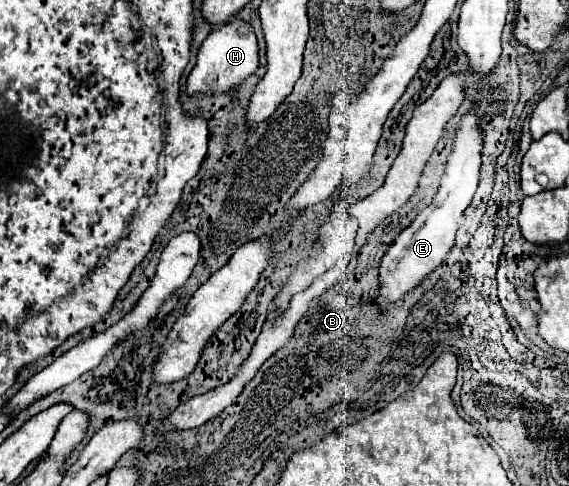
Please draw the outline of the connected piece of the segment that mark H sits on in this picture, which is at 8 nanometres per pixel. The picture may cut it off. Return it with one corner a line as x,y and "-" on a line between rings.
233,19
225,27
211,31
207,39
201,43
195,67
187,77
187,95
195,97
227,93
239,87
249,75
253,75
255,69
257,69
257,37
253,33
253,27
247,21

